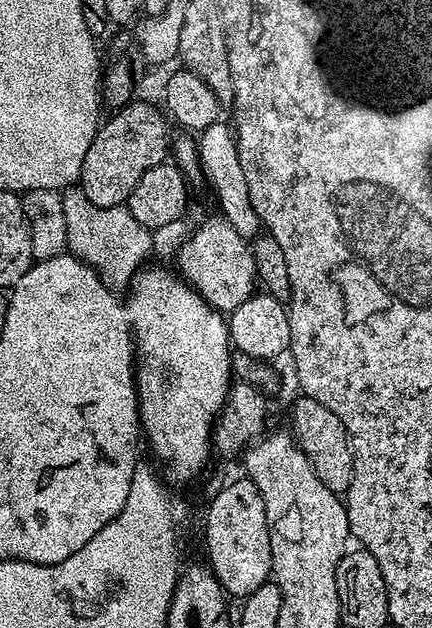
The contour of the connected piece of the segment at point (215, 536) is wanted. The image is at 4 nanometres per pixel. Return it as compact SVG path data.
M239 476L211 500L210 507L206 510L206 550L210 553L208 566L214 571L214 577L227 595L235 594L238 600L244 600L252 592L256 592L256 588L260 588L260 584L264 584L271 577L270 533L264 512L264 500L256 484L252 484L249 478Z

